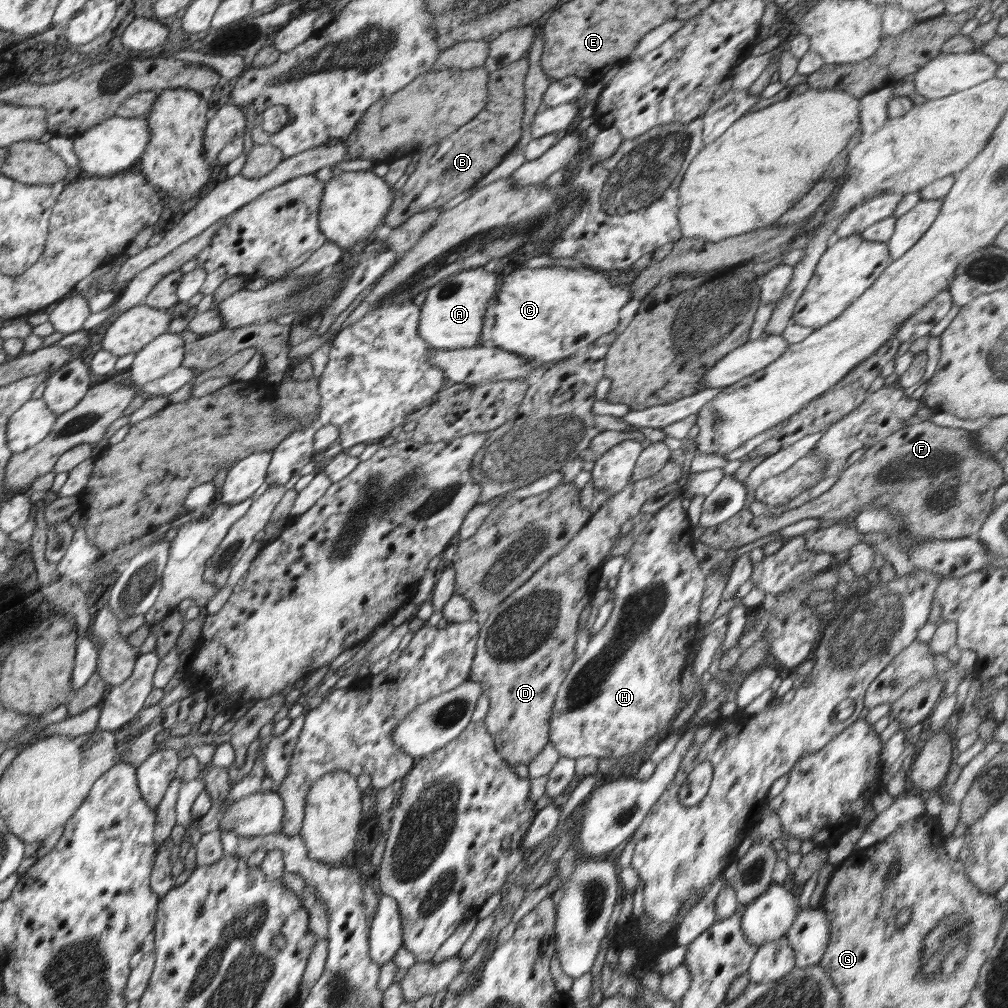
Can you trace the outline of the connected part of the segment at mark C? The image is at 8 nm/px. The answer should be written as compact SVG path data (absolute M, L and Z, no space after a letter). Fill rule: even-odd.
M562 266L530 269L524 267L508 274L496 291L496 304L484 316L479 341L532 359L535 364L566 360L574 352L585 351L600 336L612 332L620 322L620 310L630 302L628 286L614 284L599 270L570 269Z

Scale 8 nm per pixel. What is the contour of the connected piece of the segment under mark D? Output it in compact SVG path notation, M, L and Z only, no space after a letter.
M668 459L653 477L630 482L620 492L613 494L556 556L549 558L522 586L491 610L488 619L480 628L469 678L479 682L484 694L489 698L489 710L483 719L484 725L494 739L497 754L512 769L518 763L528 766L532 758L549 744L552 707L558 689L575 661L578 617L597 592L596 586L601 579L602 566L622 537L620 528L638 515L642 504L658 490L673 482L682 482L678 480L681 470L682 465Z

